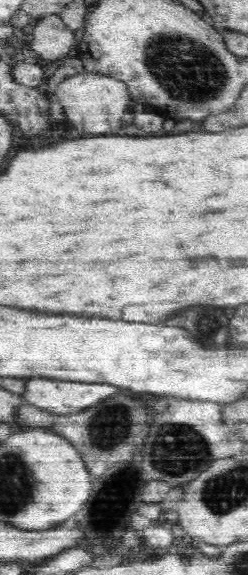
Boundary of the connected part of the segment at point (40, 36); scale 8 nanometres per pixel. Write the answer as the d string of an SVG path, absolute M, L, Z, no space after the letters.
M45 16L33 27L31 46L41 59L55 62L67 57L75 37L66 32L59 16Z

